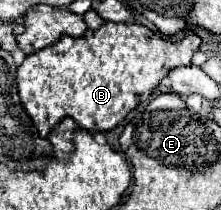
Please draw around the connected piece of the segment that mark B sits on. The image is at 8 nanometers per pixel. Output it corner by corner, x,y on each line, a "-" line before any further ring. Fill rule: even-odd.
103,22
97,30
85,32
81,38
61,36
55,44
29,54
23,64
17,68
17,88
23,102
23,108
29,112
31,120
39,134
45,138
49,130
65,116
71,116
81,128
91,132
107,132
115,128
133,108
145,102
153,88
165,78
171,68
187,66
197,52
201,38
195,32
187,32
181,40
171,42
151,32
141,24
119,24

